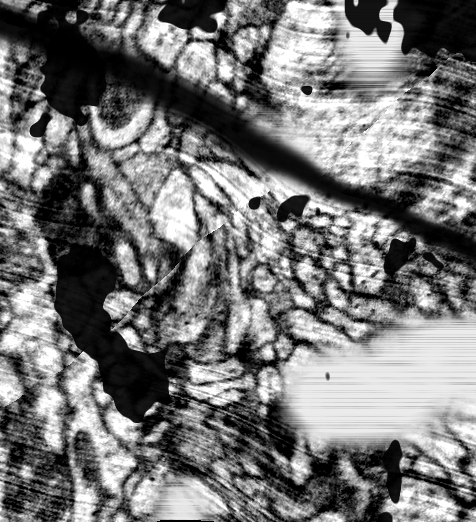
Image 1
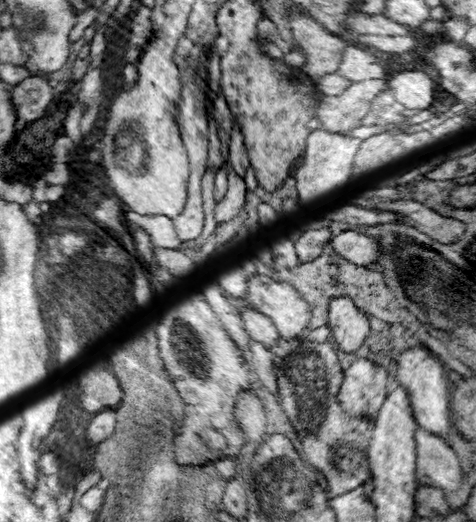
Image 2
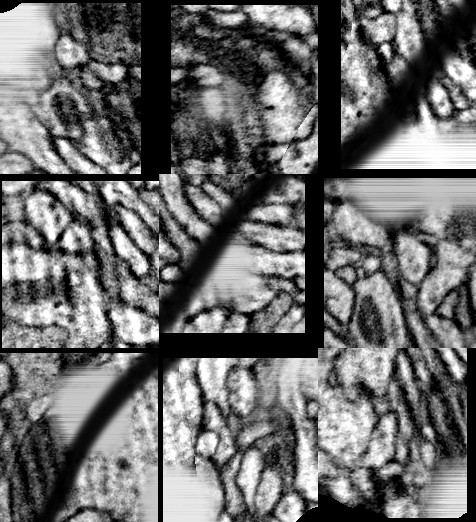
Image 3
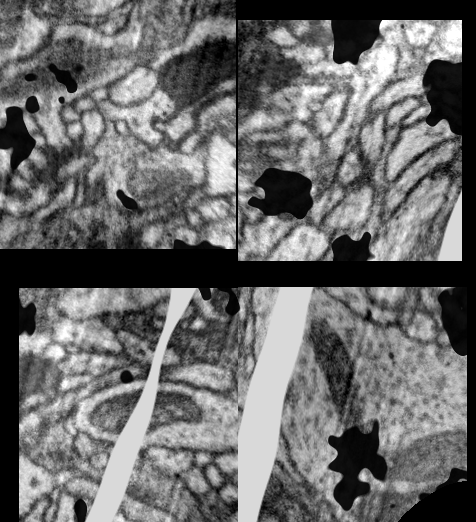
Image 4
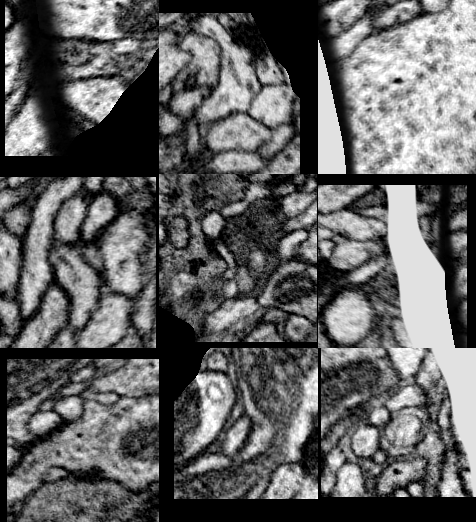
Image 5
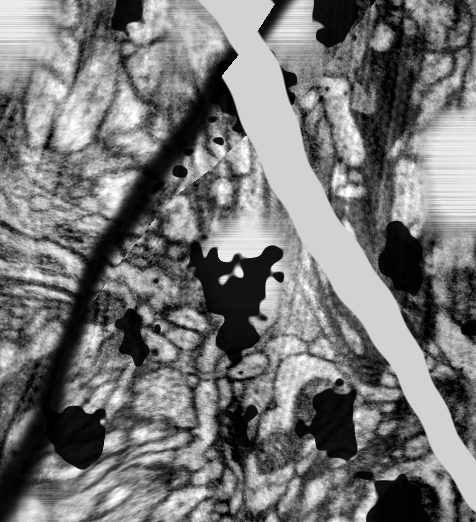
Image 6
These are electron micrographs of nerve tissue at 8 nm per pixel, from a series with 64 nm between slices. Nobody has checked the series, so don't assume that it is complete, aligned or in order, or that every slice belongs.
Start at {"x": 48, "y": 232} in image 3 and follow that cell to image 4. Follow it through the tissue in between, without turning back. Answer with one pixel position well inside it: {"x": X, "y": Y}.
{"x": 352, "y": 211}

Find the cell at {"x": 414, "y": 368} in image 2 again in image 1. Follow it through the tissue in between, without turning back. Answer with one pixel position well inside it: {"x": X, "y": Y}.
{"x": 470, "y": 420}

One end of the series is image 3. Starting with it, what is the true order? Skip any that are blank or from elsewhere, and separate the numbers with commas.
3, 5, 4, 1, 6, 2

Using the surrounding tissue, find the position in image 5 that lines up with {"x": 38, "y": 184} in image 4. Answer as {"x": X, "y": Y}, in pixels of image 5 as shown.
{"x": 16, "y": 477}

